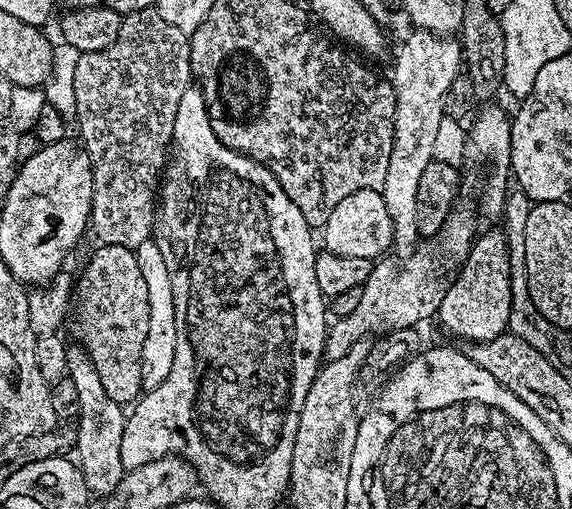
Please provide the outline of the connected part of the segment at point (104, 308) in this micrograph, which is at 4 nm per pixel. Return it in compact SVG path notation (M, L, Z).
M114 245L97 247L89 257L83 283L80 287L78 284L75 299L87 301L91 311L101 317L97 321L97 329L93 331L93 339L83 348L95 365L95 371L99 371L99 383L103 383L103 391L107 391L107 395L111 395L111 399L123 407L136 402L143 393L141 364L149 322L147 283L139 271L136 252Z

